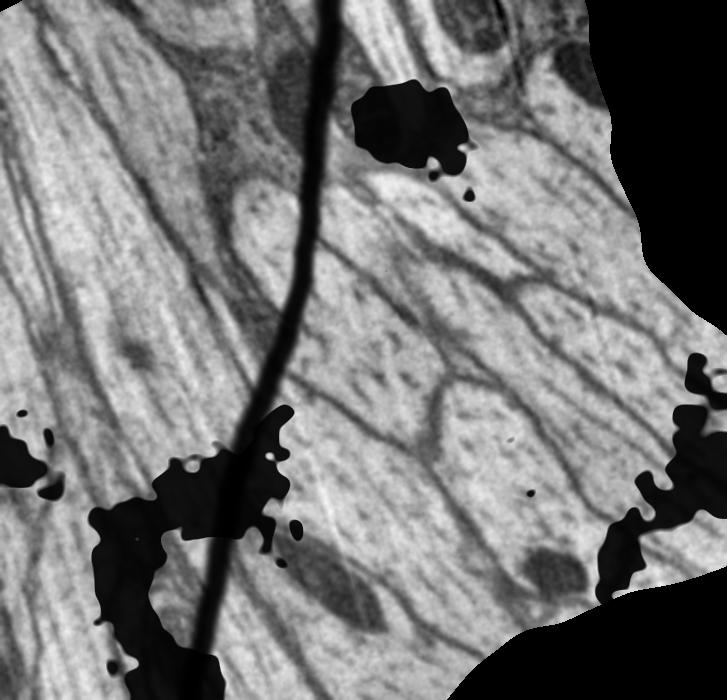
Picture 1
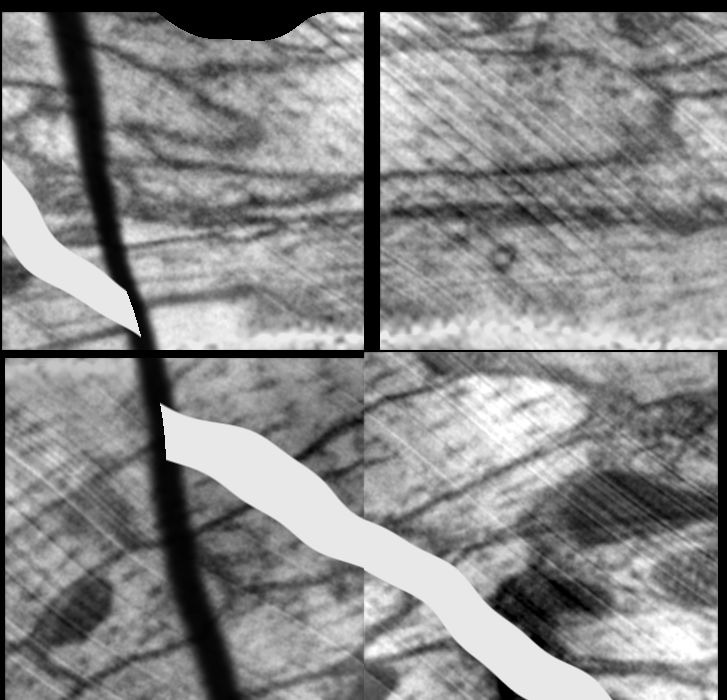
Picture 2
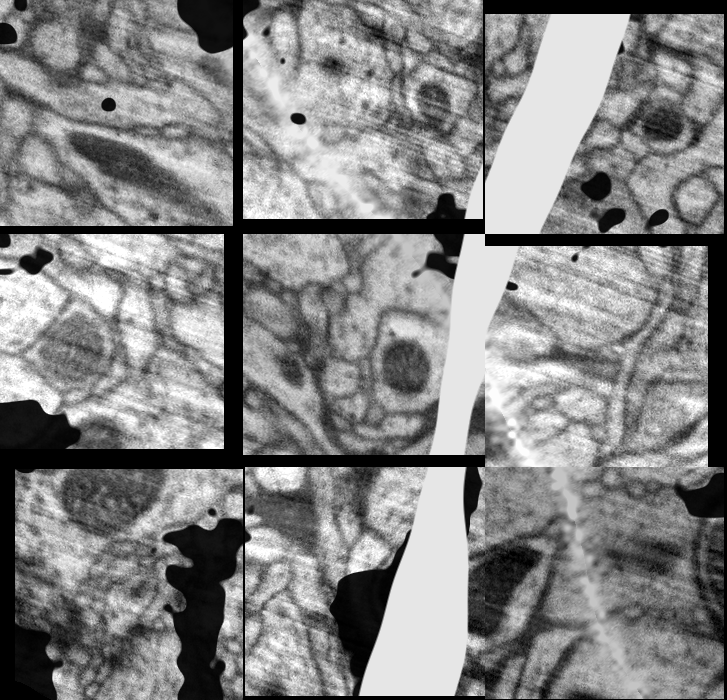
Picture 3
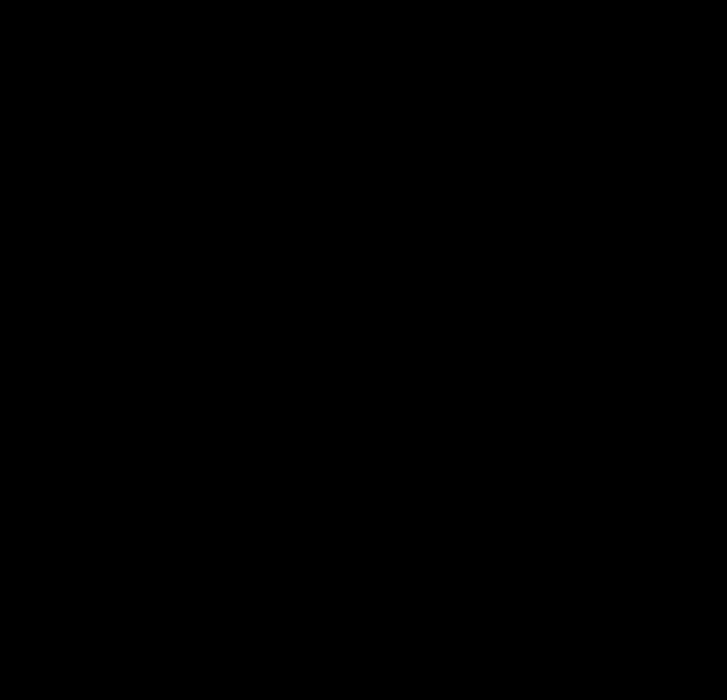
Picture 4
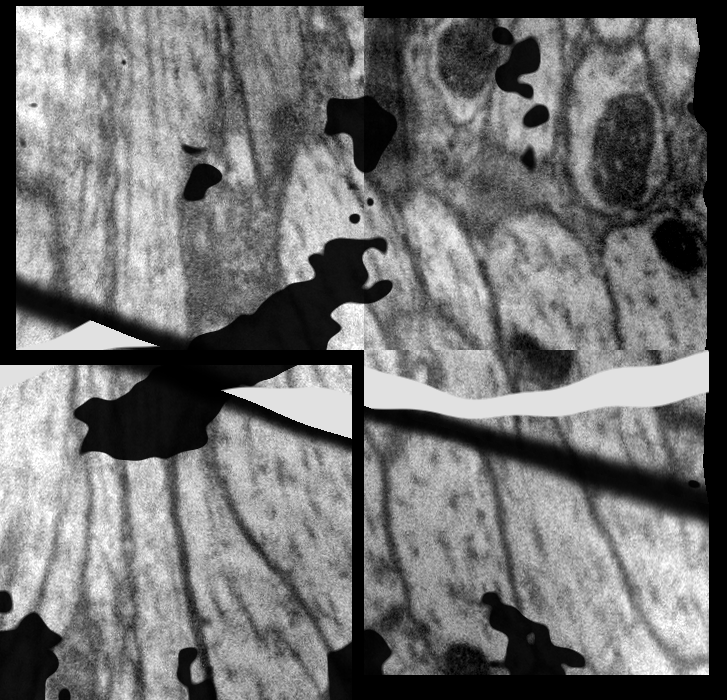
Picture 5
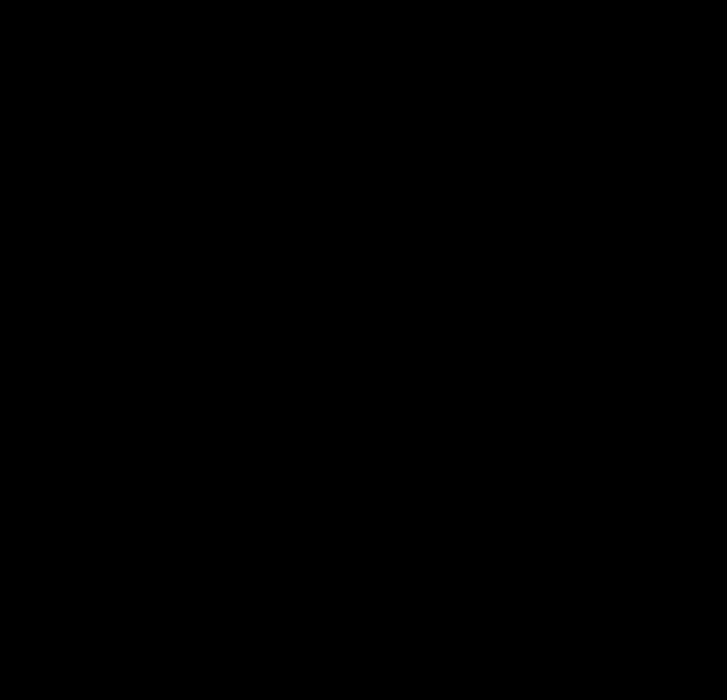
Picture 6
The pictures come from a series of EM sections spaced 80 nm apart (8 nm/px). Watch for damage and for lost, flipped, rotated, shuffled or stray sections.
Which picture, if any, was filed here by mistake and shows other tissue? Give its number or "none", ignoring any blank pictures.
3

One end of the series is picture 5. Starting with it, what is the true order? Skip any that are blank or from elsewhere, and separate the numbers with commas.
5, 2, 1

